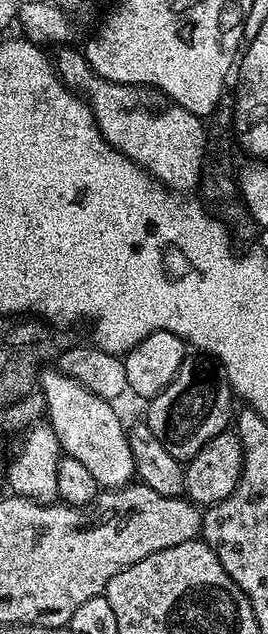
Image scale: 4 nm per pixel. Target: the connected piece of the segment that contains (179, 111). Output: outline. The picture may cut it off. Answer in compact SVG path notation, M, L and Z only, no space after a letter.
M65 47L58 53L61 54L57 59L55 57L55 68L61 83L74 93L83 95L93 110L97 130L105 136L112 149L131 159L170 191L185 195L188 189L202 184L201 168L205 166L207 152L207 125L202 118L175 104L170 104L169 109L162 113L156 113L141 105L141 97L137 94L140 92L134 86L115 85L98 77L80 48Z

